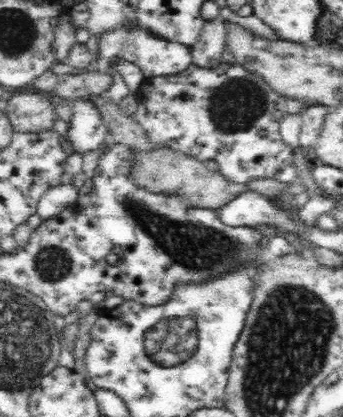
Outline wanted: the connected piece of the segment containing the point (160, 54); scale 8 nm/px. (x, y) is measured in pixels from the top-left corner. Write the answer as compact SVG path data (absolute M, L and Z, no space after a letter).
M124 19L111 28L95 33L98 39L97 58L105 65L112 57L135 65L145 78L174 75L184 71L191 64L189 48L177 41L166 39L136 19Z

